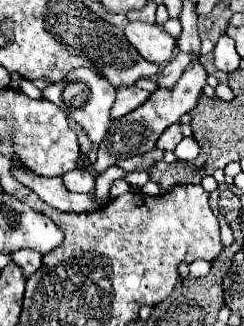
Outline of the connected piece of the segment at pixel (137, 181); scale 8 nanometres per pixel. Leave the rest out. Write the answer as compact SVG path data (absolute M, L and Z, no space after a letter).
M135 170L135 172L127 172L125 174L125 178L123 178L127 184L131 184L131 186L145 186L145 182L149 180L149 174L145 172L145 170Z

